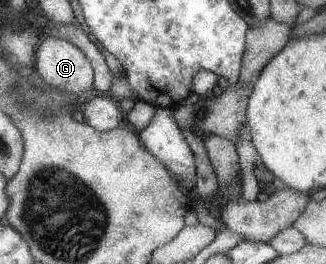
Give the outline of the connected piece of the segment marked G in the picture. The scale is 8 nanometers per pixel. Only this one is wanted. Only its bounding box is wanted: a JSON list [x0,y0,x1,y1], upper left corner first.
[32,38,93,94]

